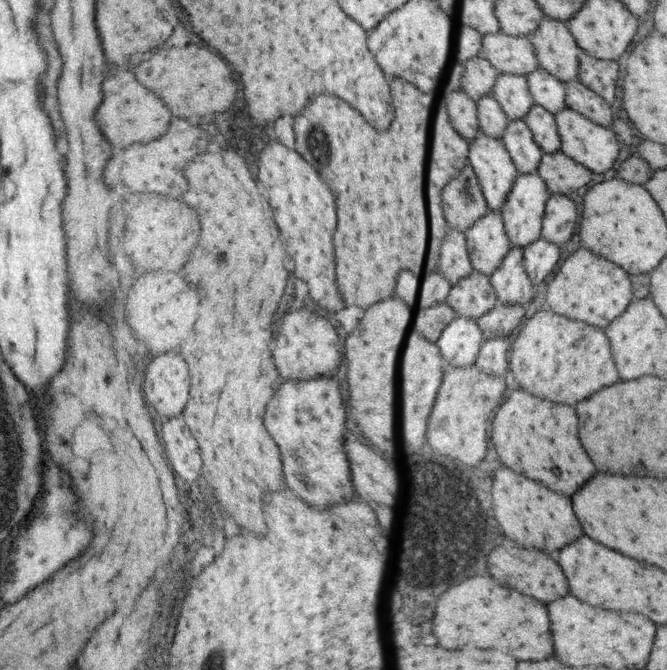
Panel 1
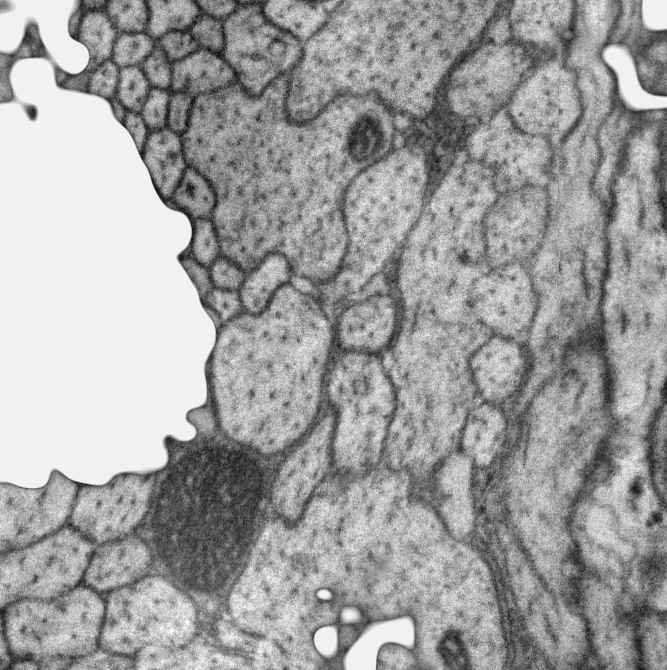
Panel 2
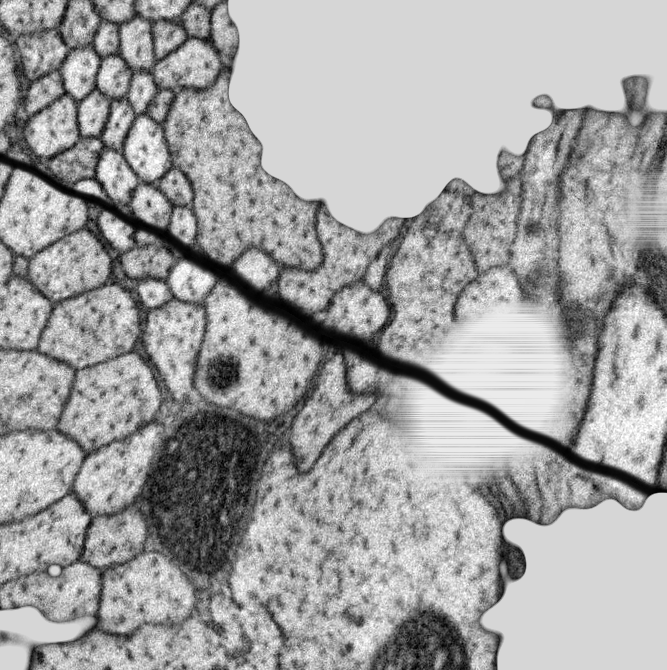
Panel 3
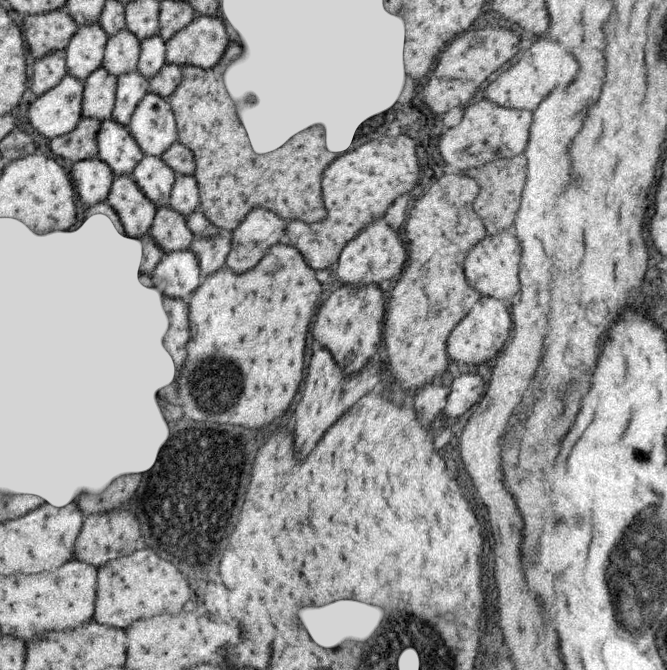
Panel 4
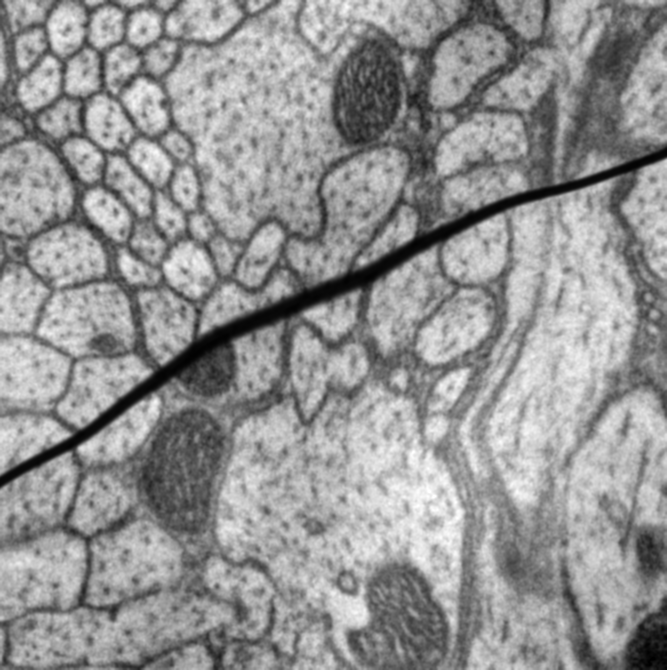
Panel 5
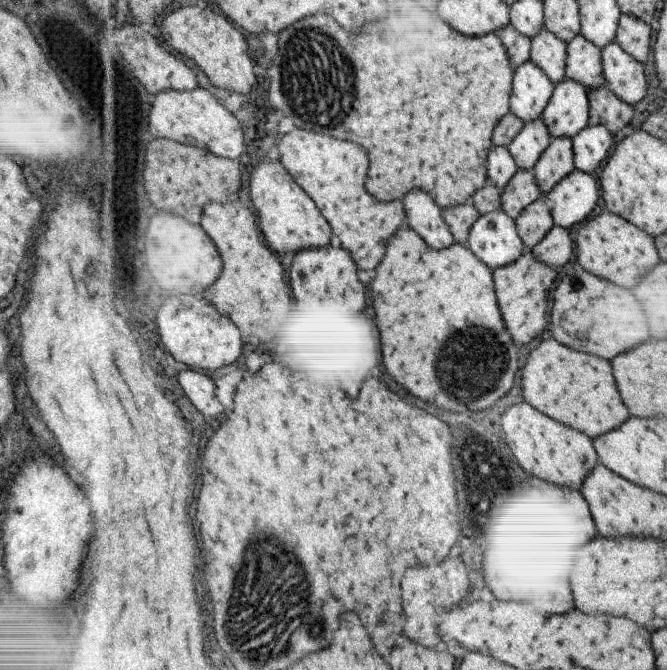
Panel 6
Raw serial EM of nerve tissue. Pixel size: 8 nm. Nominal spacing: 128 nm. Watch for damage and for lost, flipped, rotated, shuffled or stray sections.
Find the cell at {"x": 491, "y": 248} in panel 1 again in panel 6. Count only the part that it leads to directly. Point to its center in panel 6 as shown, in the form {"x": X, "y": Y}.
{"x": 528, "y": 146}

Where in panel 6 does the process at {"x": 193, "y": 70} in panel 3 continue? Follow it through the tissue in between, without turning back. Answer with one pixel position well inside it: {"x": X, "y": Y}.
{"x": 467, "y": 4}

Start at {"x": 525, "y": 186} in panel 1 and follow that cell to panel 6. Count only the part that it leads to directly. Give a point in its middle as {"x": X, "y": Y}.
{"x": 567, "y": 112}

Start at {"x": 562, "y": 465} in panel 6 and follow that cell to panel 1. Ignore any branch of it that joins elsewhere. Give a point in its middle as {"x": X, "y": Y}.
{"x": 534, "y": 518}

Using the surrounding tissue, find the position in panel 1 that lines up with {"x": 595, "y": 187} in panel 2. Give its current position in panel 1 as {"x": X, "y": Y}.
{"x": 77, "y": 189}

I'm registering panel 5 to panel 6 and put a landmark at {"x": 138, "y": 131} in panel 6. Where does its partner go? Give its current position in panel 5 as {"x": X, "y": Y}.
{"x": 530, "y": 146}

